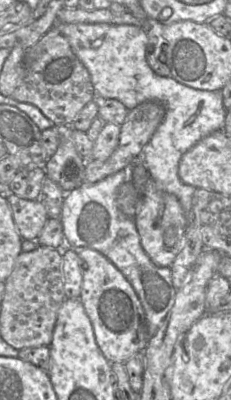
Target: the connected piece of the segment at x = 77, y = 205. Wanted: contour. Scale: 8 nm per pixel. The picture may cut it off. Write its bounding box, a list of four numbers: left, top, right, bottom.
[60,169,178,337]

